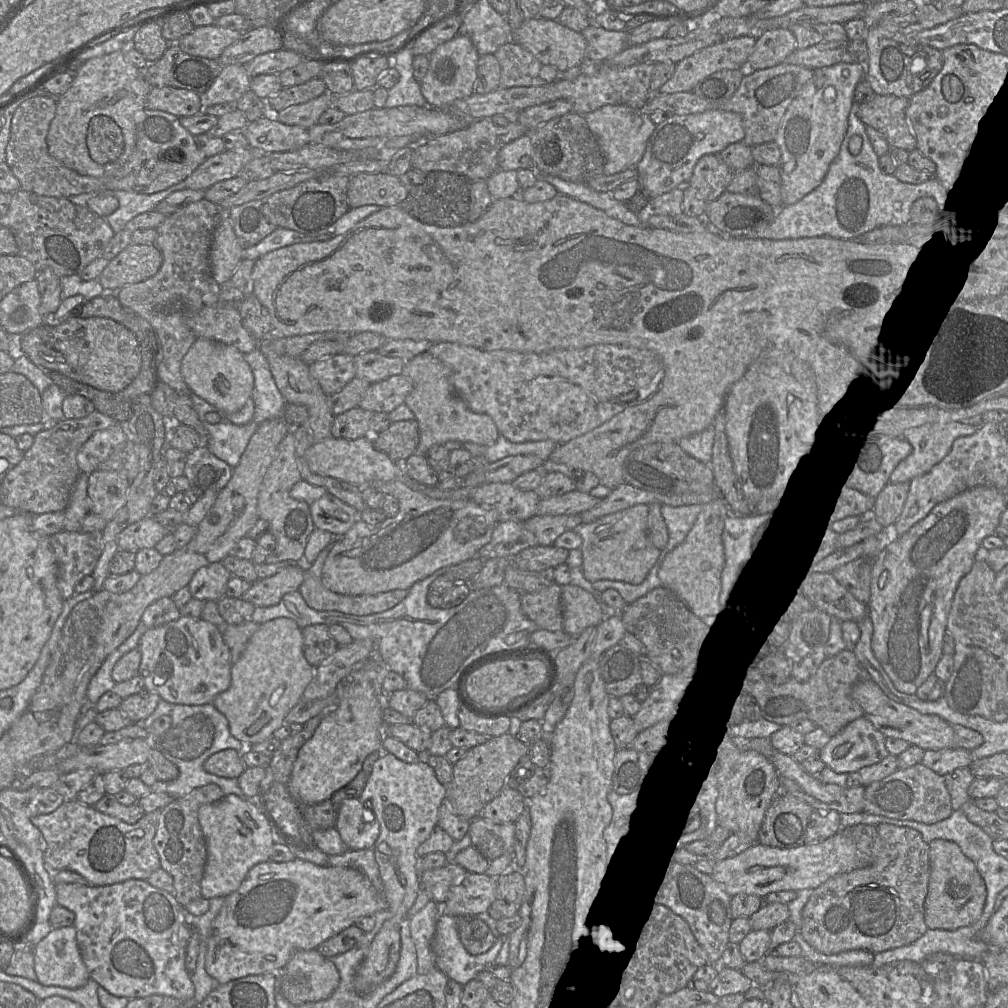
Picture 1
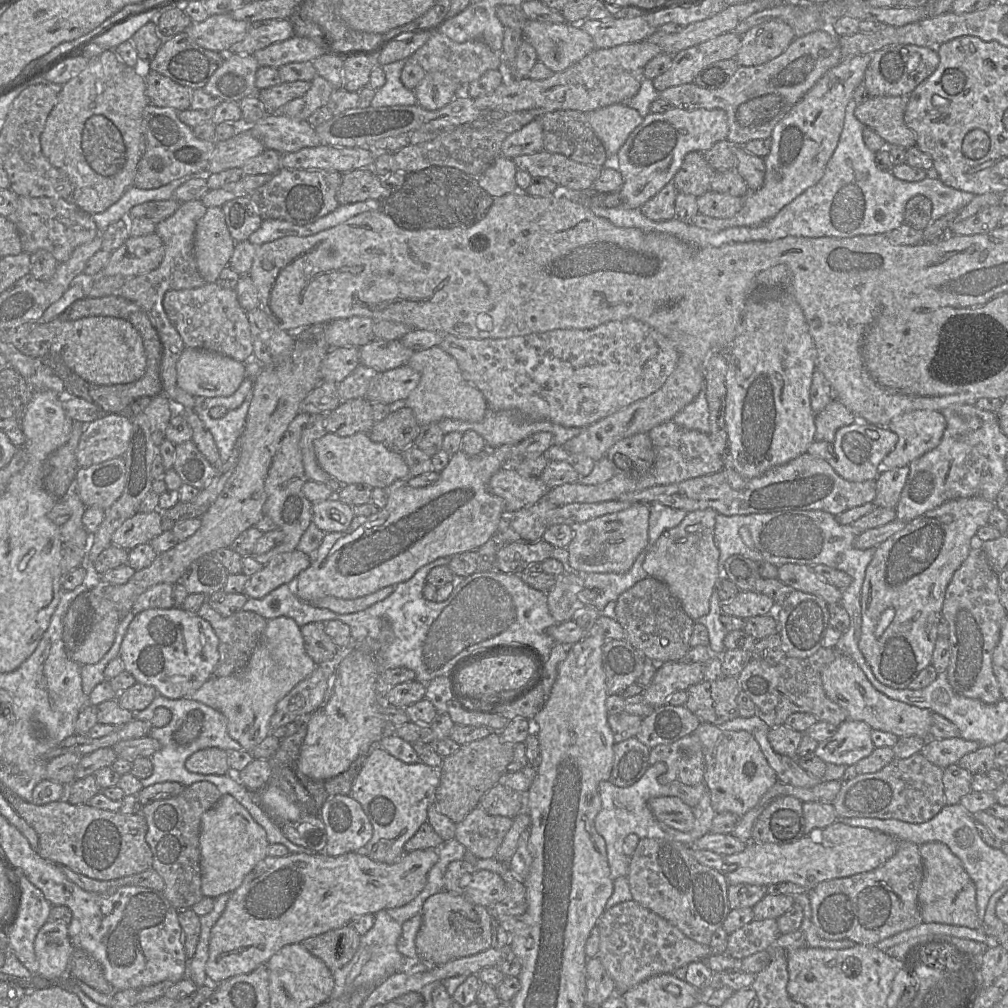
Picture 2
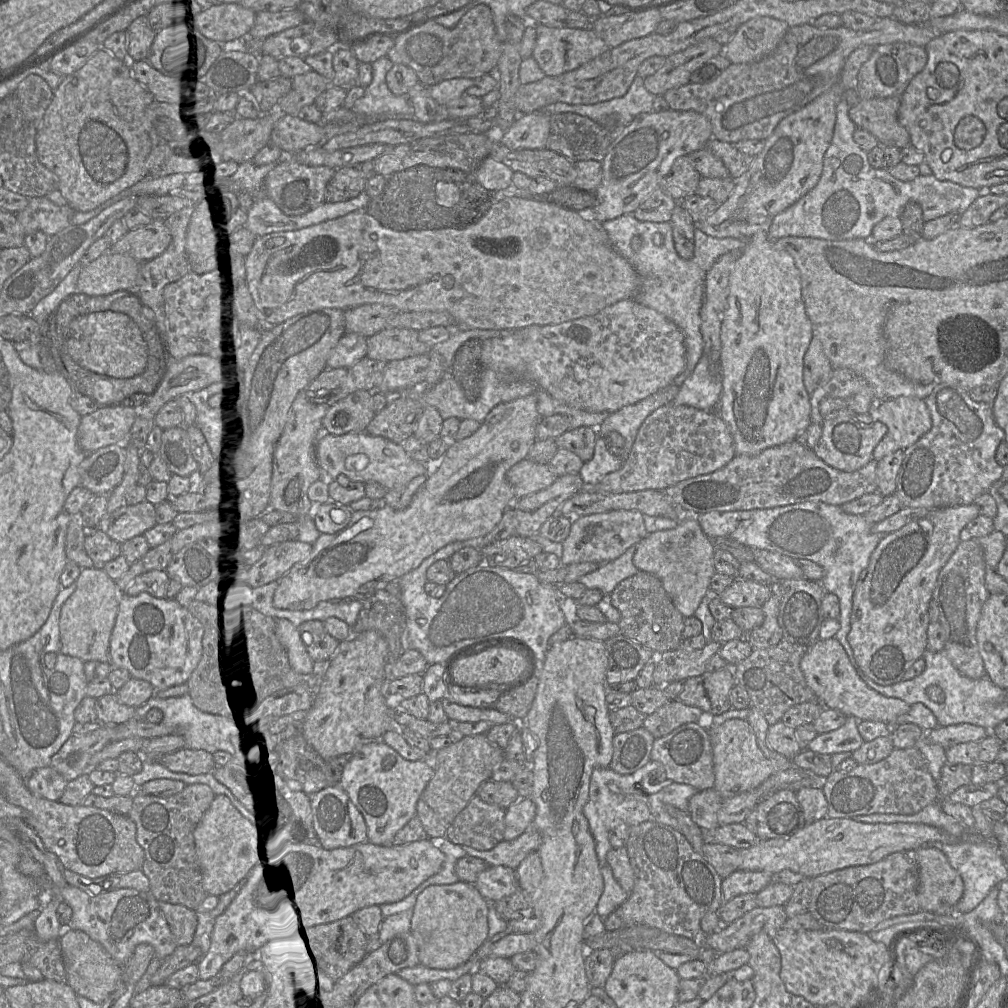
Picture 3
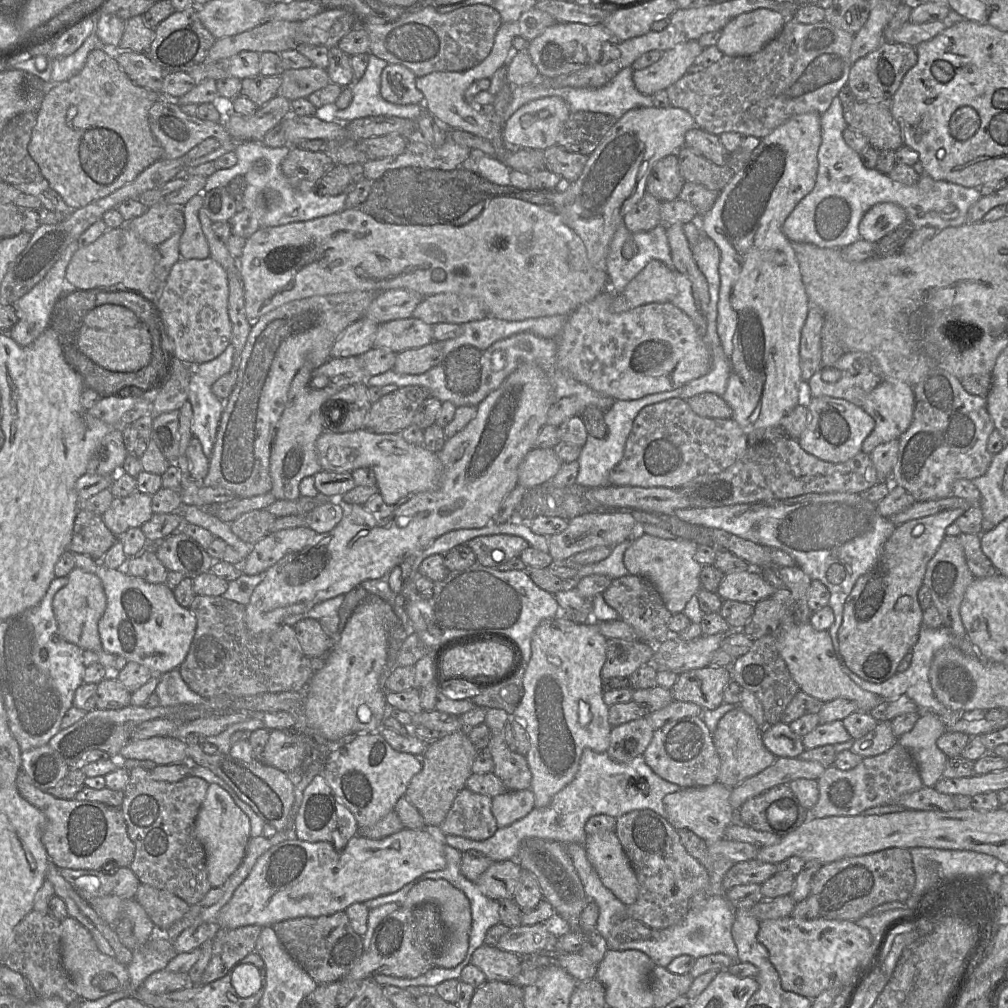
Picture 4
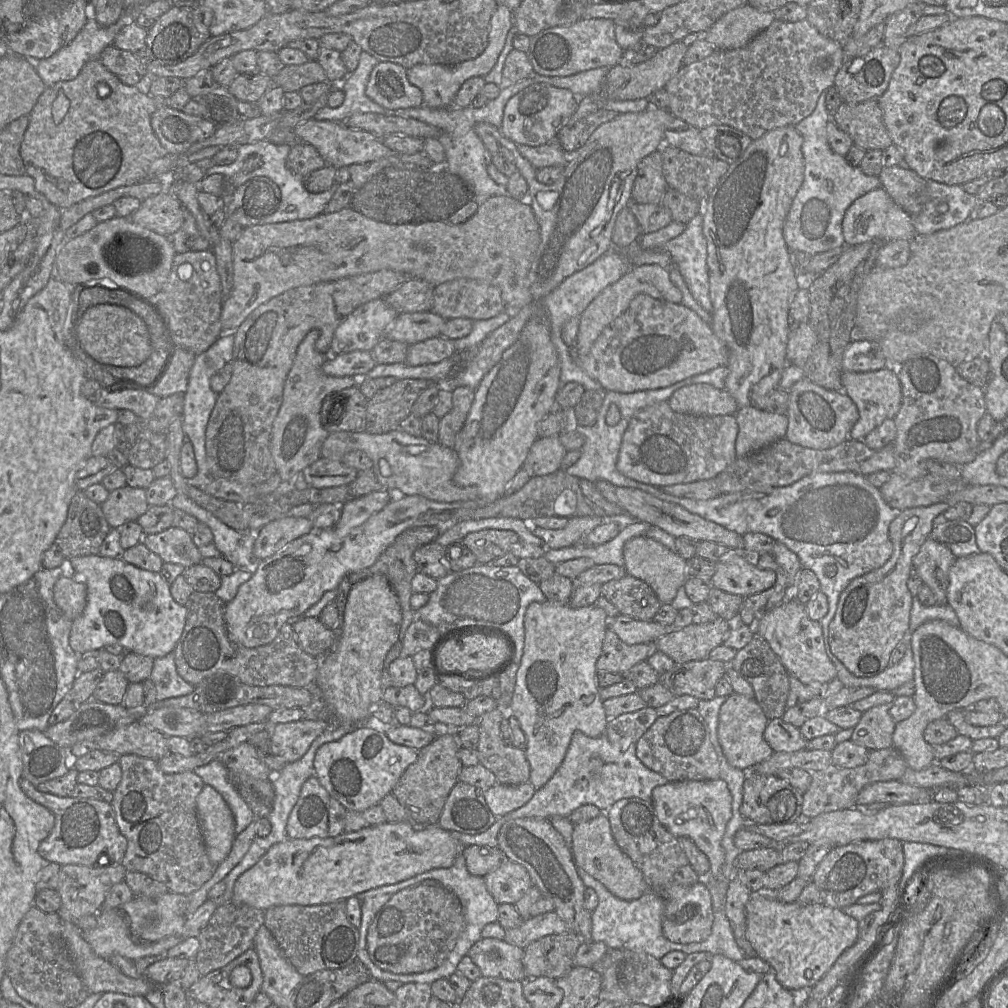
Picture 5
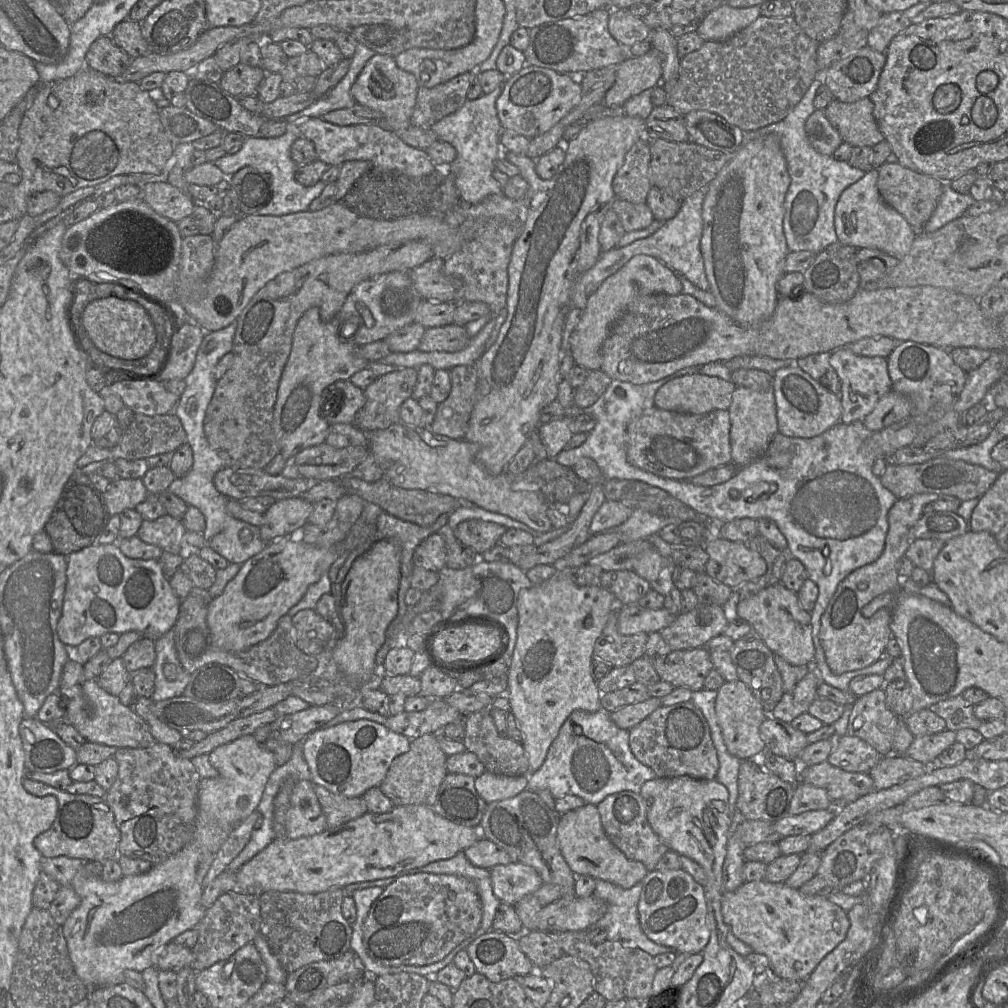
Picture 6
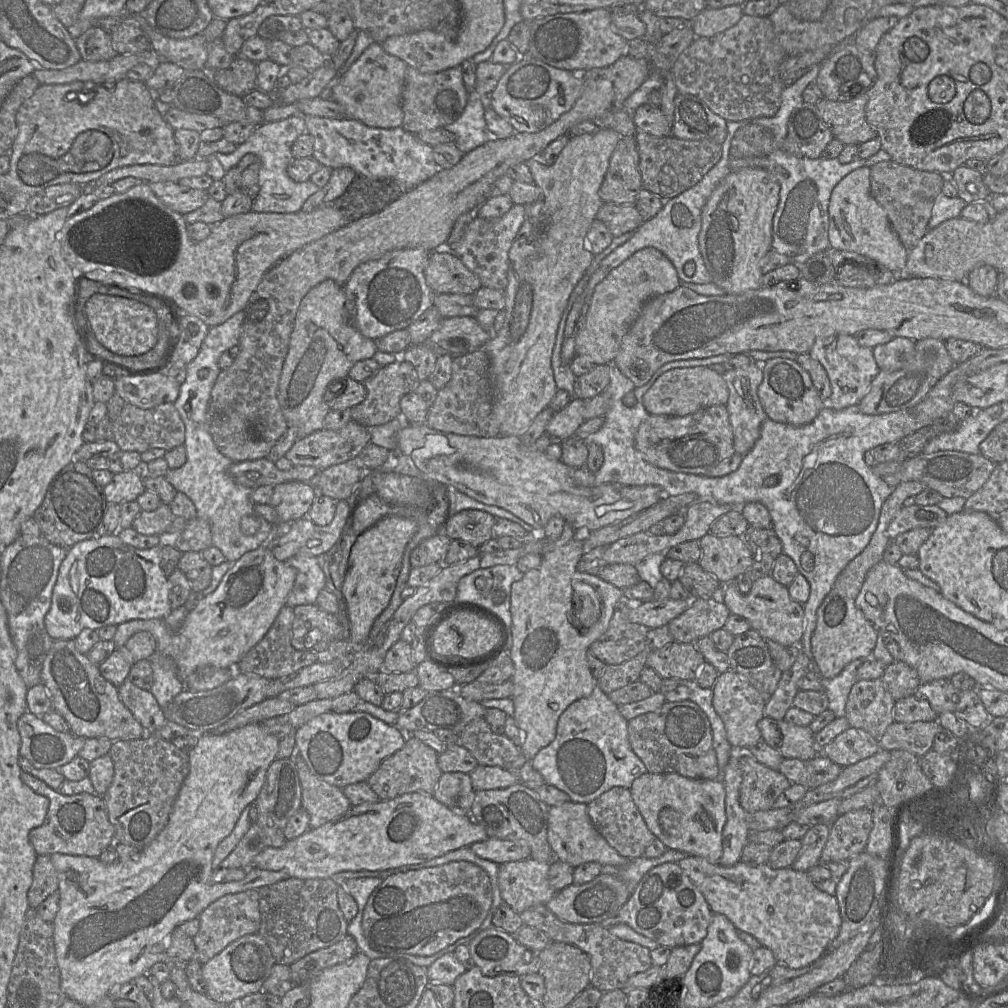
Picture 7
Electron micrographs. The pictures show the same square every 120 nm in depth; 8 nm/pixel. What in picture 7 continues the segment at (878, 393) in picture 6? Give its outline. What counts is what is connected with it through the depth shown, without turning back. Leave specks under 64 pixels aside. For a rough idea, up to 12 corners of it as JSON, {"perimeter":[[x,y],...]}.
{"perimeter":[[851,335],[820,338],[809,354],[831,385],[825,404],[858,406],[880,371]]}

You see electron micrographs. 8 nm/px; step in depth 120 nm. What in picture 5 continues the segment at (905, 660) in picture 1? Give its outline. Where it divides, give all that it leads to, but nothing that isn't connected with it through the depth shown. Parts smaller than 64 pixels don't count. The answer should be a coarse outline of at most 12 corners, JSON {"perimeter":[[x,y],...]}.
{"perimeter":[[938,502],[901,511],[892,554],[842,591],[828,640],[853,675],[889,666],[910,630],[912,561]]}

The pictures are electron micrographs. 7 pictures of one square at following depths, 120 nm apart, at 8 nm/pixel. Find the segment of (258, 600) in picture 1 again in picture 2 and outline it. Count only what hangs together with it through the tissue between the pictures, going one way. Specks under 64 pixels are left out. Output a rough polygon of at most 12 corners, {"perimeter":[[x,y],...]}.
{"perimeter":[[298,549],[279,554],[249,577],[244,593],[263,598],[292,583],[310,563]]}

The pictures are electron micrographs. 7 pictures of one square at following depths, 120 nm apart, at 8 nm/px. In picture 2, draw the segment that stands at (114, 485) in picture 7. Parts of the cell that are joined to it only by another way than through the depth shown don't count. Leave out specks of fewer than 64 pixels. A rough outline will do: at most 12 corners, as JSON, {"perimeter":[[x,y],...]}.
{"perimeter":[[160,510],[139,511],[113,533],[129,551],[163,532]]}

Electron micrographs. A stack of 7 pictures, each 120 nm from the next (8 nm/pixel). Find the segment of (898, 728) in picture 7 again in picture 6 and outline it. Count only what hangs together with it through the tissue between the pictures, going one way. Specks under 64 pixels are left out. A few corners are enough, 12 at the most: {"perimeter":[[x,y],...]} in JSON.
{"perimeter":[[955,731],[916,736],[905,756],[931,764],[956,741]]}

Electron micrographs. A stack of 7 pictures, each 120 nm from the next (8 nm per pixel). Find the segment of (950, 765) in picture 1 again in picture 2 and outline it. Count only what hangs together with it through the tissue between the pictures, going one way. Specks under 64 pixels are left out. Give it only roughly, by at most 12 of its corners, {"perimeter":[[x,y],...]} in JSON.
{"perimeter":[[963,738],[926,740],[920,753],[941,769],[980,747]]}

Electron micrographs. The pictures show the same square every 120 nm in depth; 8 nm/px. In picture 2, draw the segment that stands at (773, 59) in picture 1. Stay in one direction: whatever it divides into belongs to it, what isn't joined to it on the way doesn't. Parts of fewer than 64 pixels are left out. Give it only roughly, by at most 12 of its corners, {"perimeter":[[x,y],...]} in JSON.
{"perimeter":[[781,21],[758,24],[741,37],[739,66],[782,54],[796,38]]}

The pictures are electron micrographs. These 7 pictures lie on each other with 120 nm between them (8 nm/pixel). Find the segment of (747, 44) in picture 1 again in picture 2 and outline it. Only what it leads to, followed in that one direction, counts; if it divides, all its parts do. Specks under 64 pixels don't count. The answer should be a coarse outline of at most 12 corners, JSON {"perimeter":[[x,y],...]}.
{"perimeter":[[728,32],[672,55],[652,80],[660,93],[693,83],[710,64],[734,59],[741,37]]}

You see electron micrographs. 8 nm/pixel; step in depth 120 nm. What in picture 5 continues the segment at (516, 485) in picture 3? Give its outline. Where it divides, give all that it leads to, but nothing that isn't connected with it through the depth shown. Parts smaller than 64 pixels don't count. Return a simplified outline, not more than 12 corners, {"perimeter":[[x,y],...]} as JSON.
{"perimeter":[[539,436],[524,467],[531,476],[561,469],[567,450],[560,436]]}

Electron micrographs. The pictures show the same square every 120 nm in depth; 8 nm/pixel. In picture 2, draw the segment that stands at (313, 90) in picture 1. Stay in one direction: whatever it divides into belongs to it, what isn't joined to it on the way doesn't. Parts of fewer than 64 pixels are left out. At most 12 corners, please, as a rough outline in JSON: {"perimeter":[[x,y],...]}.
{"perimeter":[[309,81],[281,82],[256,92],[266,115],[280,113],[310,89]]}

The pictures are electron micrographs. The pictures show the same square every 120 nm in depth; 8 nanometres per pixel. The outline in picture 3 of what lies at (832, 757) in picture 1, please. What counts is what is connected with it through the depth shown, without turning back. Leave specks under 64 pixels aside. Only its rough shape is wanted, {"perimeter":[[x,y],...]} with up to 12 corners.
{"perimeter":[[847,717],[838,729],[818,734],[816,753],[852,754],[864,743],[859,720]]}

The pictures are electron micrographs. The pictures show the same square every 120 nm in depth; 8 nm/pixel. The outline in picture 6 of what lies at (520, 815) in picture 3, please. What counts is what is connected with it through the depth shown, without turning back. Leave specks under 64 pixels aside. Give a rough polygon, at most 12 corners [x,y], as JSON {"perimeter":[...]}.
{"perimeter":[[485,771],[475,788],[487,803],[511,798],[527,788],[528,775]]}

